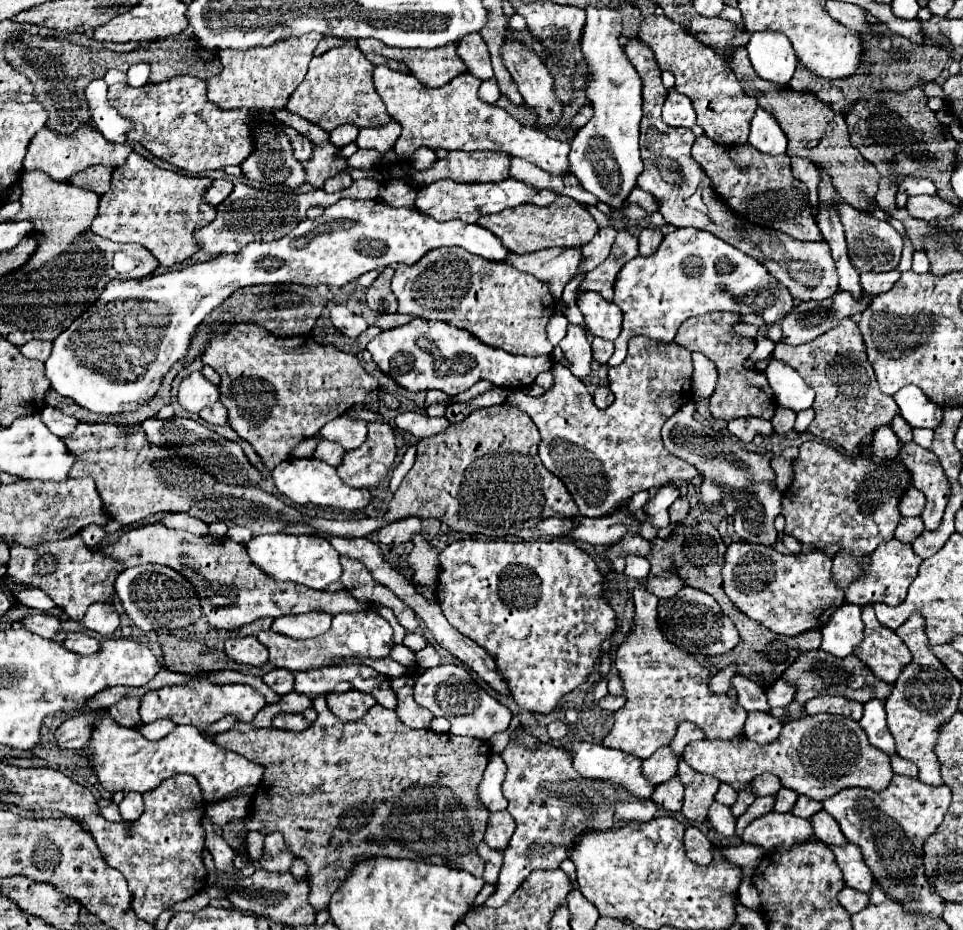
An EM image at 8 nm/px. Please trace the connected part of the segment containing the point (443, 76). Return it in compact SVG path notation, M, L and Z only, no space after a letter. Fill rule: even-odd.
M359 38L357 46L365 54L375 52L379 56L403 62L405 66L409 66L411 74L429 88L447 84L449 80L465 72L465 64L457 56L455 44L443 48L431 48L431 50L417 50L417 48L403 50L403 48L389 48L383 42L377 42L373 38Z

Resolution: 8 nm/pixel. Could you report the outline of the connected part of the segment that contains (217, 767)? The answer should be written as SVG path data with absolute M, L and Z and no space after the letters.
M101 714L101 718L97 720L97 728L91 736L89 758L95 764L93 768L99 782L111 792L135 790L143 794L159 786L165 778L185 772L197 778L203 790L203 798L207 802L219 802L233 792L243 790L245 786L257 786L263 778L261 766L243 758L237 752L229 752L217 746L211 738L205 738L203 732L199 732L195 726L177 726L169 736L161 738L159 742L151 742L143 738L137 730L115 724L109 714Z

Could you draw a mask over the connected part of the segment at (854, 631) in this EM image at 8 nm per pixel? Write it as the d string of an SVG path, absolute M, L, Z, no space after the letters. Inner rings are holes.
M843 602L821 630L823 644L821 648L837 657L847 657L853 654L857 644L863 640L863 622L861 608L857 604Z

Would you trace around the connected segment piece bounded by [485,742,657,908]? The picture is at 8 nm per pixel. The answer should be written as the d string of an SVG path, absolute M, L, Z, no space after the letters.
M509 746L503 750L503 760L507 764L507 778L503 782L503 794L509 800L507 810L515 818L515 834L509 840L505 852L505 862L499 872L497 890L487 898L485 906L499 908L509 896L519 888L519 884L537 868L559 868L567 858L567 848L571 844L571 828L607 830L619 822L637 820L647 822L655 816L657 806L653 800L641 800L627 794L623 788L587 780L579 776L571 766L571 754L545 746L541 750L527 750L523 746Z

